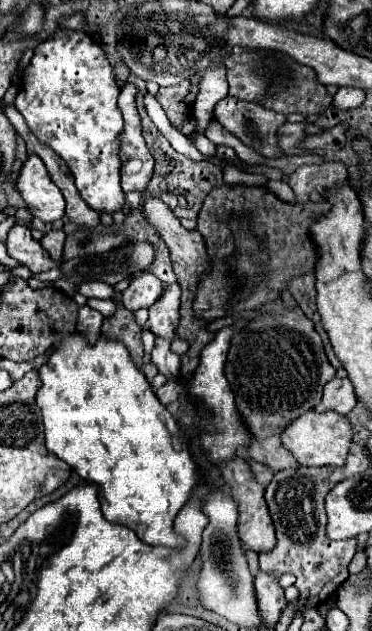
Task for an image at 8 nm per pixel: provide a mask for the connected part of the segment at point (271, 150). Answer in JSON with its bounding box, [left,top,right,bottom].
[213,96,287,158]

